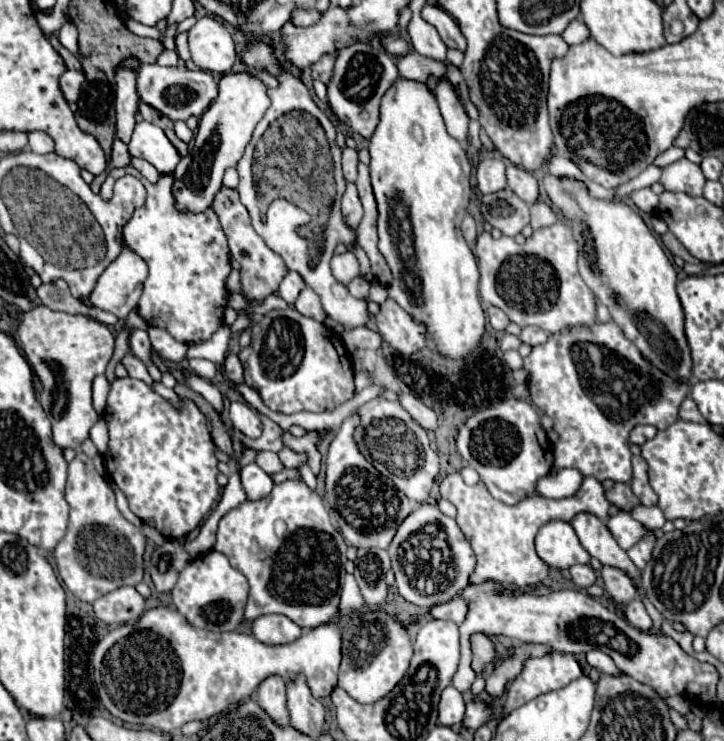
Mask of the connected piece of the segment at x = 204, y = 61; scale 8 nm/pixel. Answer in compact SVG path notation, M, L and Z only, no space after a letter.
M213 17L199 19L189 31L189 49L193 63L211 73L231 71L237 53L229 31Z

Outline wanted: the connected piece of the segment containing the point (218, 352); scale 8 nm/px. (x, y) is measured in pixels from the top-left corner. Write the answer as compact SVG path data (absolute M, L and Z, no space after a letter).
M223 325L221 329L215 331L215 335L209 341L197 343L197 345L189 345L187 359L191 359L191 357L203 357L203 359L213 361L215 365L221 365L227 355L229 337L231 337L231 329L227 325Z

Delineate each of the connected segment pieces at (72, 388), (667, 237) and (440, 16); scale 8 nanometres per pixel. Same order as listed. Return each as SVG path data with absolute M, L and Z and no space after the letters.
M37 305L37 309L23 313L17 325L17 337L27 363L43 385L39 403L53 425L53 441L61 449L73 447L79 451L81 443L89 437L91 425L99 419L91 405L91 383L107 367L113 355L115 335L107 325L91 317L69 315Z
M665 233L661 239L663 239L665 247L667 247L675 257L681 257L685 263L699 263L699 261L697 261L697 259L679 243L679 241L677 241L677 237L675 237L673 233Z
M425 5L423 11L421 11L421 17L439 31L441 39L445 41L445 45L449 49L459 49L461 53L465 53L465 49L467 49L465 35L461 33L459 25L453 21L453 17L449 13L445 13L441 7Z

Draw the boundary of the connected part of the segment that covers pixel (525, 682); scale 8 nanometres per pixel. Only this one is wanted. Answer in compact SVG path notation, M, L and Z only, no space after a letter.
M551 651L543 657L529 657L525 659L523 663L523 669L521 673L509 683L507 691L505 691L505 701L503 701L503 707L501 707L501 717L509 715L513 709L525 705L527 701L535 699L537 695L543 695L543 693L549 693L549 691L555 691L555 689L561 689L565 685L569 685L573 679L581 677L583 671L577 663L577 659L569 653L557 653L557 651Z

